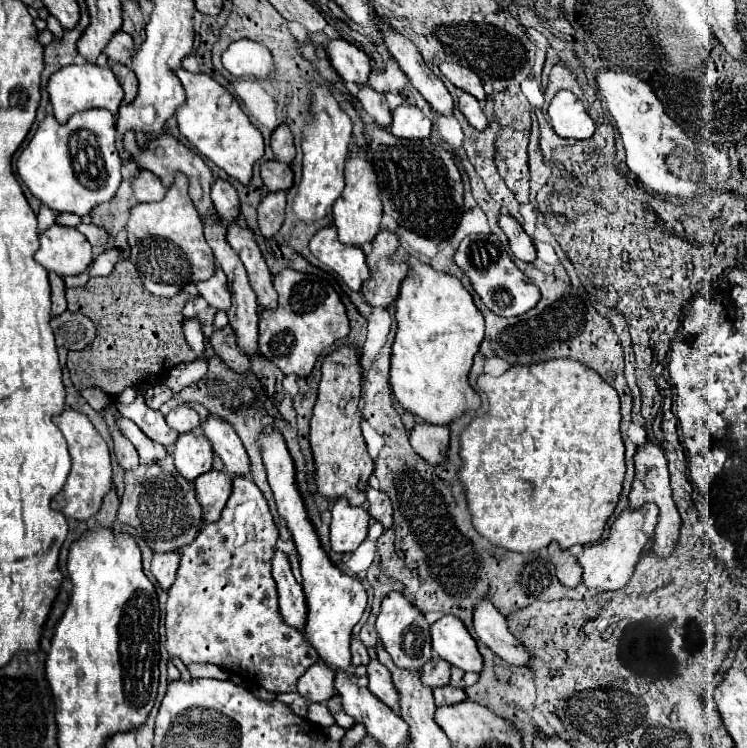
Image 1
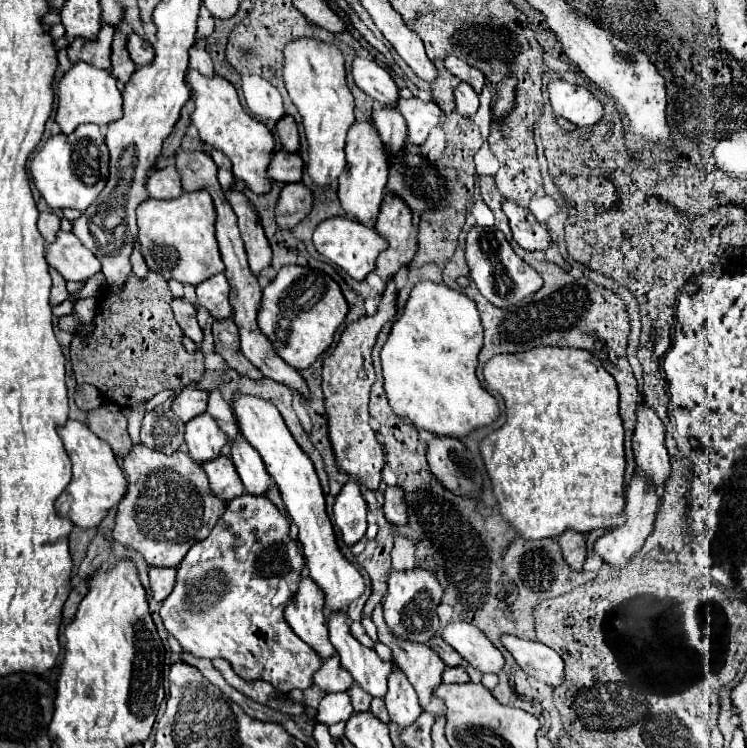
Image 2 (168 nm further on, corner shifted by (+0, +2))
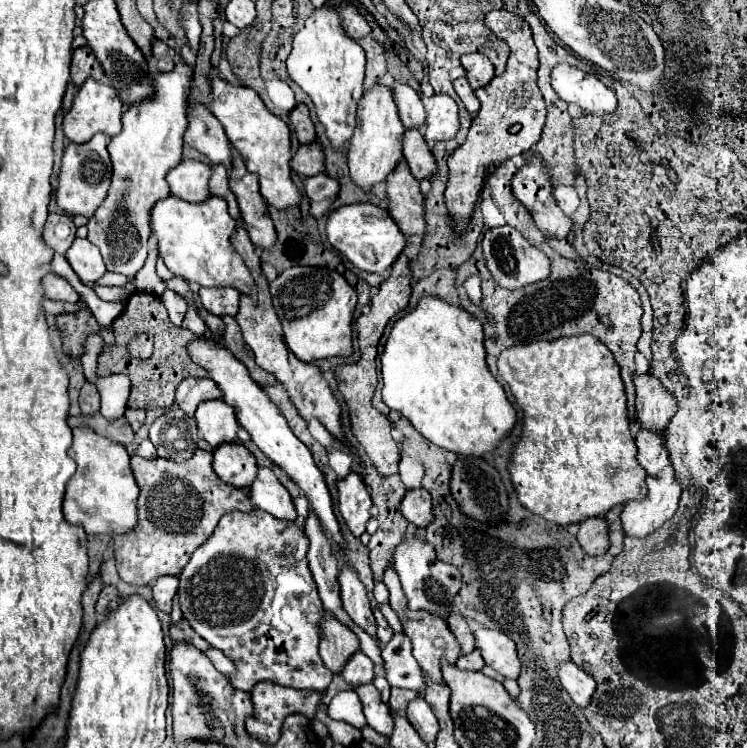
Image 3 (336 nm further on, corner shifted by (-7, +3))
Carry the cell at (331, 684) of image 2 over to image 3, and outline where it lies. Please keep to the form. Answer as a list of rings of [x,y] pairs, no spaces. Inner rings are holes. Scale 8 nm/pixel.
[[[356,652],[344,666],[342,674],[340,674],[346,682],[360,686],[364,682],[372,682],[374,680],[374,662],[364,654],[364,652]]]

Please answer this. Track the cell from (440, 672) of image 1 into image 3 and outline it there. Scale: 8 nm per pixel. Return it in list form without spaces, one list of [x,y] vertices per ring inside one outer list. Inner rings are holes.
[[[450,614],[448,616],[448,626],[450,626],[452,634],[456,636],[456,640],[460,642],[462,654],[470,654],[476,648],[476,642],[474,642],[474,634],[470,632],[470,628],[466,624],[466,618],[460,616],[460,614]]]

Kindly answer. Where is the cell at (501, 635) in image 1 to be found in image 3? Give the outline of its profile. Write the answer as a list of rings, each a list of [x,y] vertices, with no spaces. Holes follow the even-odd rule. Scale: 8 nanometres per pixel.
[[[562,662],[558,666],[558,678],[560,678],[560,684],[566,688],[566,692],[572,696],[572,700],[578,706],[586,708],[592,702],[592,696],[598,684],[588,672],[578,668],[574,662]]]

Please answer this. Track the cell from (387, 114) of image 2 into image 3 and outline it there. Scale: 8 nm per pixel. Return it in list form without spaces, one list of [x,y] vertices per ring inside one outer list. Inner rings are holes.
[[[406,130],[404,134],[404,158],[416,180],[430,180],[438,174],[434,154],[430,152],[424,136],[418,130]]]

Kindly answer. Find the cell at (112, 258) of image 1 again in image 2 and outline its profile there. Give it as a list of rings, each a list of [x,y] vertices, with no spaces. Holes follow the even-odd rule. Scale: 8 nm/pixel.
[[[137,247],[131,253],[131,265],[132,271],[137,275],[137,277],[145,277],[147,275],[147,267],[145,267],[145,261],[141,259],[141,249]]]

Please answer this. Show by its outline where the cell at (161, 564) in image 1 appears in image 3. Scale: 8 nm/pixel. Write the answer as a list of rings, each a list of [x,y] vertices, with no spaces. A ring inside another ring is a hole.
[[[160,576],[156,584],[152,586],[152,598],[158,610],[172,612],[172,598],[178,590],[178,578],[176,576]]]

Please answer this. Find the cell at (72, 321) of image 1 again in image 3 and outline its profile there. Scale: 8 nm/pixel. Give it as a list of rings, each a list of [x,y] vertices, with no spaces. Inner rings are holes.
[[[94,286],[94,290],[102,298],[116,298],[116,302],[128,298],[128,290],[124,290],[122,286]]]

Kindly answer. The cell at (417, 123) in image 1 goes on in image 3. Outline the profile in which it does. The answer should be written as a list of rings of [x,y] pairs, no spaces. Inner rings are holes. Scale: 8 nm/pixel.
[[[434,94],[430,98],[422,96],[422,102],[428,112],[426,126],[422,128],[426,142],[440,142],[454,138],[460,128],[458,104],[448,94]]]

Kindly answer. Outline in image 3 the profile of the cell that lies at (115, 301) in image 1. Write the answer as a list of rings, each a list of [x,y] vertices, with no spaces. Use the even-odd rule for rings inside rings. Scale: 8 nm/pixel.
[[[134,292],[130,294],[124,312],[120,318],[114,322],[114,336],[116,336],[116,346],[112,350],[104,350],[102,356],[98,356],[98,374],[128,374],[132,380],[132,390],[128,398],[128,408],[136,410],[154,410],[154,408],[168,408],[174,404],[174,390],[176,386],[188,378],[188,376],[208,376],[204,368],[196,366],[192,358],[186,352],[186,344],[194,336],[188,330],[182,330],[174,326],[168,318],[168,310],[162,302],[160,296],[156,294],[146,294],[146,292]],[[136,332],[148,332],[154,336],[154,354],[148,360],[134,360],[128,354],[126,342],[132,338]]]

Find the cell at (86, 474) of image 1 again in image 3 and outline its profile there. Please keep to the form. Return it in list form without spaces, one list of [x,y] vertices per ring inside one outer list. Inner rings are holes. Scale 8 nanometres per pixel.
[[[74,428],[74,442],[68,456],[76,462],[76,474],[66,484],[66,496],[62,503],[64,518],[82,526],[86,534],[128,534],[136,528],[136,500],[140,488],[130,470],[130,456],[126,448],[112,442],[90,428]]]

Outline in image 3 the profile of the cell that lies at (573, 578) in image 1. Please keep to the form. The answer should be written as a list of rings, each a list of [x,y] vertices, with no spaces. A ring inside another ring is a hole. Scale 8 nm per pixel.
[[[588,518],[580,524],[578,542],[590,556],[600,556],[608,550],[608,522],[604,518]]]

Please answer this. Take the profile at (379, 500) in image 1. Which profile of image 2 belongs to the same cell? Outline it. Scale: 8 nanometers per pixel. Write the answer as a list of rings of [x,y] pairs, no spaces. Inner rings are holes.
[[[383,487],[383,513],[387,517],[387,521],[391,521],[395,527],[405,525],[407,519],[407,507],[403,501],[403,491],[401,487]]]

